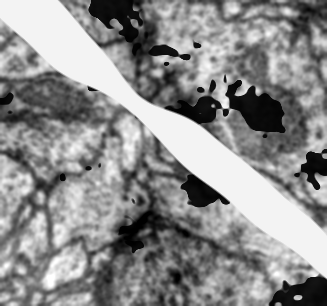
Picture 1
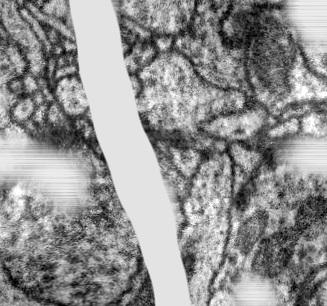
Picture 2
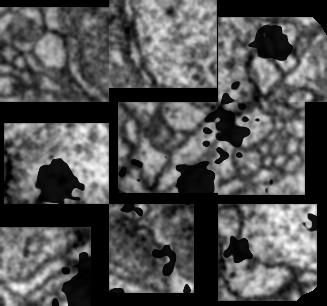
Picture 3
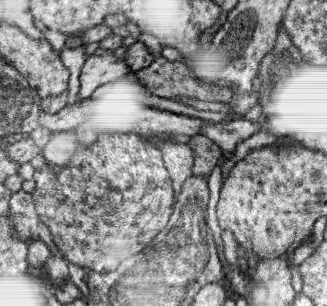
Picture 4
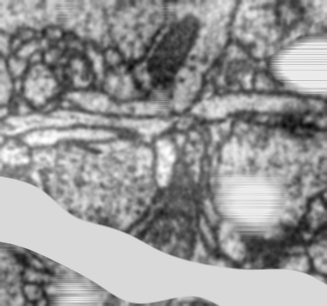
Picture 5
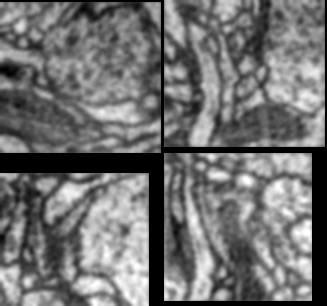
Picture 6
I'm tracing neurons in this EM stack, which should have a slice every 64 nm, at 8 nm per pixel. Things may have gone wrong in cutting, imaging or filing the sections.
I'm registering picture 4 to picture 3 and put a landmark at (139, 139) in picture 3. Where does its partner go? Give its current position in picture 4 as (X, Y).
(224, 165)

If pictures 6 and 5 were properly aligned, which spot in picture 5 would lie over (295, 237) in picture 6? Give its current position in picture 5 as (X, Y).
(288, 26)

